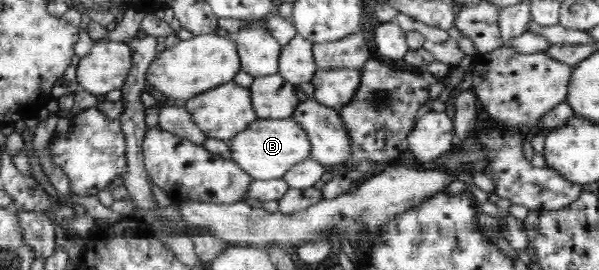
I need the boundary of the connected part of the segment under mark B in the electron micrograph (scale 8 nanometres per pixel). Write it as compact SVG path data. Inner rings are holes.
M292 117L256 119L245 131L229 140L230 159L255 180L284 178L284 175L304 159L309 159L309 135Z

